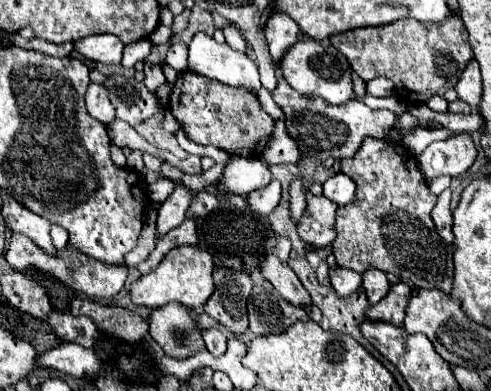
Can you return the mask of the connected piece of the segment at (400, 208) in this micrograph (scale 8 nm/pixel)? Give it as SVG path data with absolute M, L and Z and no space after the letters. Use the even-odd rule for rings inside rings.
M366 137L364 145L360 145L354 157L340 159L340 169L350 179L354 179L356 197L352 203L342 205L336 211L336 239L332 243L336 263L348 269L354 269L358 273L364 273L368 267L374 267L374 269L380 269L384 273L398 277L400 281L412 287L440 289L444 293L450 293L452 289L452 249L442 241L442 237L434 229L430 211L436 205L438 197L428 191L424 175L420 173L416 165L416 155L410 149L402 147L400 143ZM386 227L390 229L390 249L388 249L388 239L384 235Z

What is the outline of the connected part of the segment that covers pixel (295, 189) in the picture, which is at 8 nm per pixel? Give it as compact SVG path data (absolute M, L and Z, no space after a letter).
M296 179L296 181L292 183L292 187L290 187L290 195L292 195L292 207L290 207L290 211L292 211L292 219L298 223L306 208L306 192L303 188L303 181Z

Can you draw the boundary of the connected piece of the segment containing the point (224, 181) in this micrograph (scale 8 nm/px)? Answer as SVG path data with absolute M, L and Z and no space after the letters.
M230 157L228 167L220 179L220 187L232 193L250 193L252 189L266 187L270 181L272 173L260 159Z

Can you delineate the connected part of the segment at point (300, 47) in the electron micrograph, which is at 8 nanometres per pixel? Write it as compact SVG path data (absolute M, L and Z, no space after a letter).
M302 39L288 53L284 53L278 69L282 71L282 77L292 85L298 93L304 95L318 95L326 99L332 105L340 105L348 99L352 99L354 89L350 81L350 63L344 55L340 55L328 41L314 41L314 39Z

